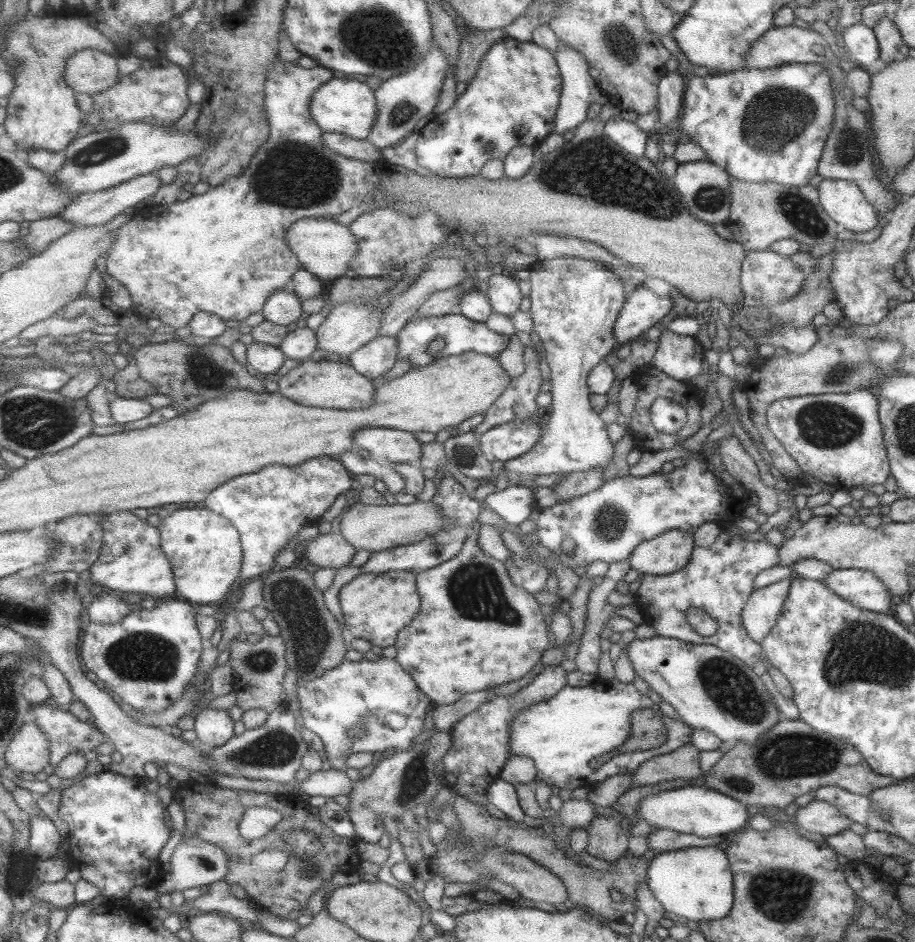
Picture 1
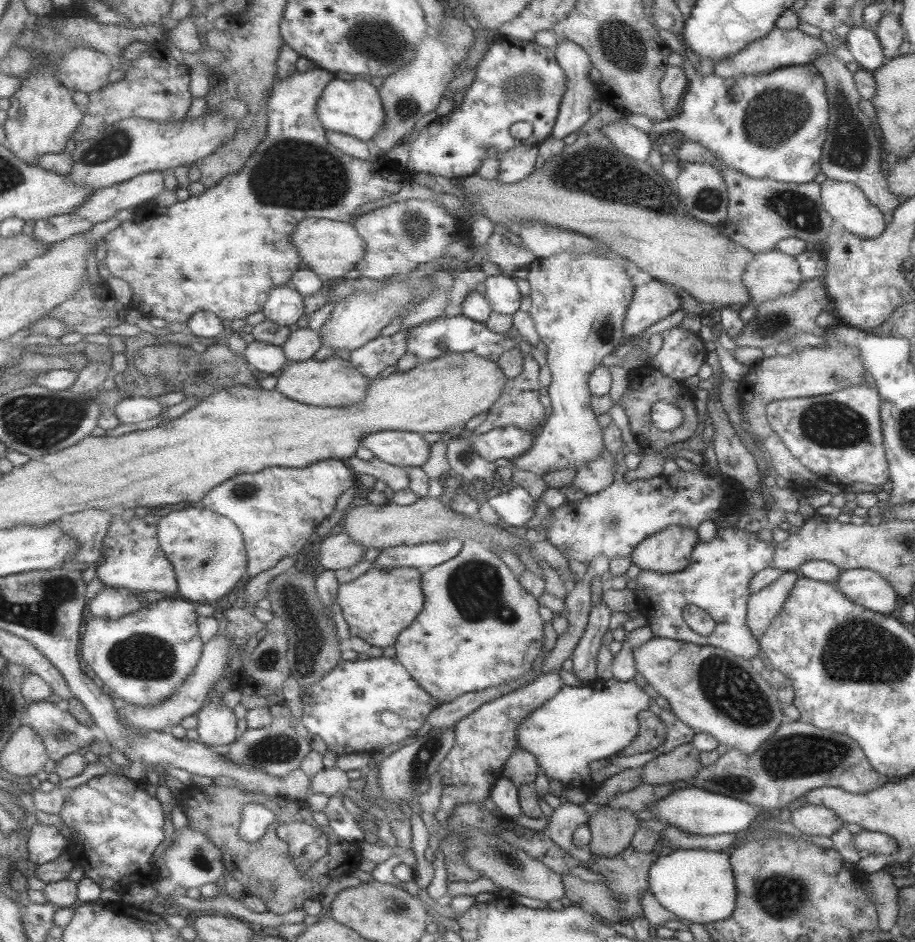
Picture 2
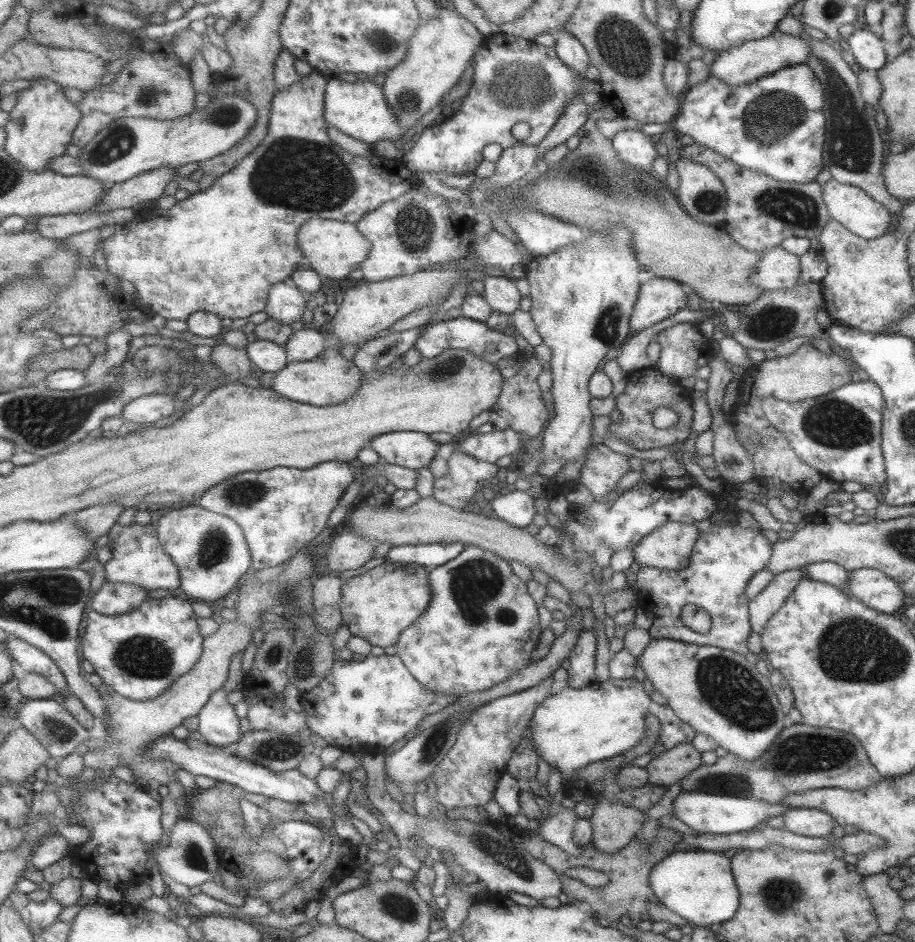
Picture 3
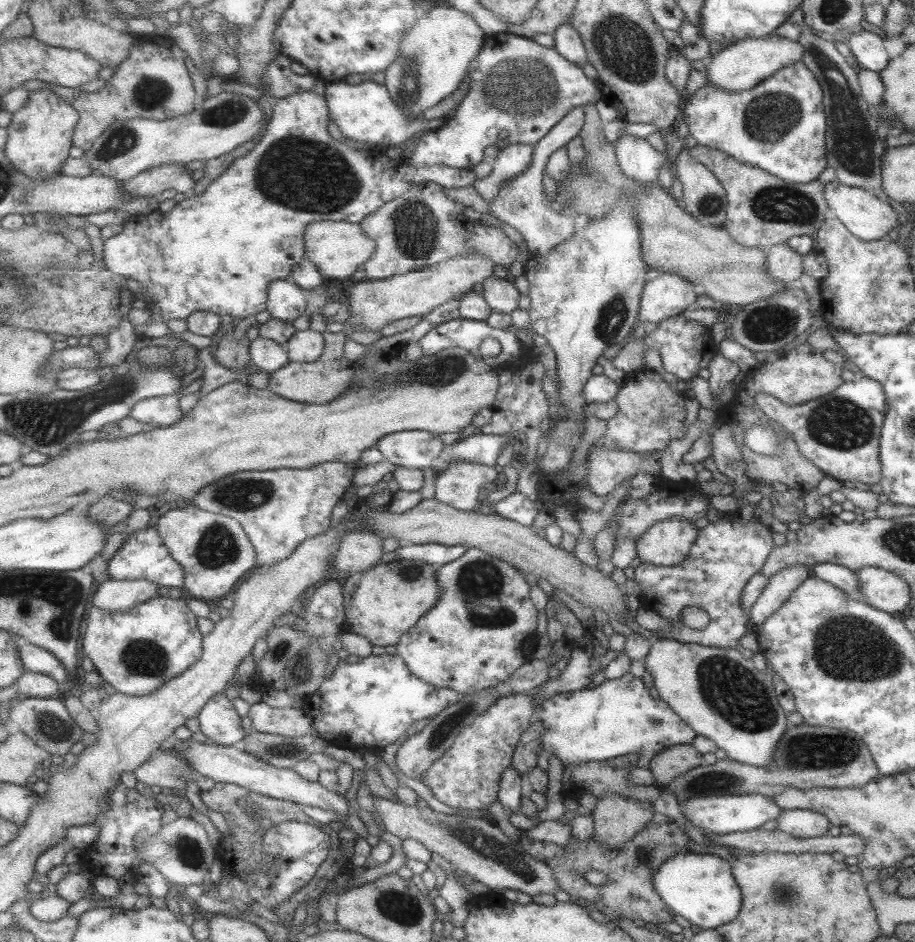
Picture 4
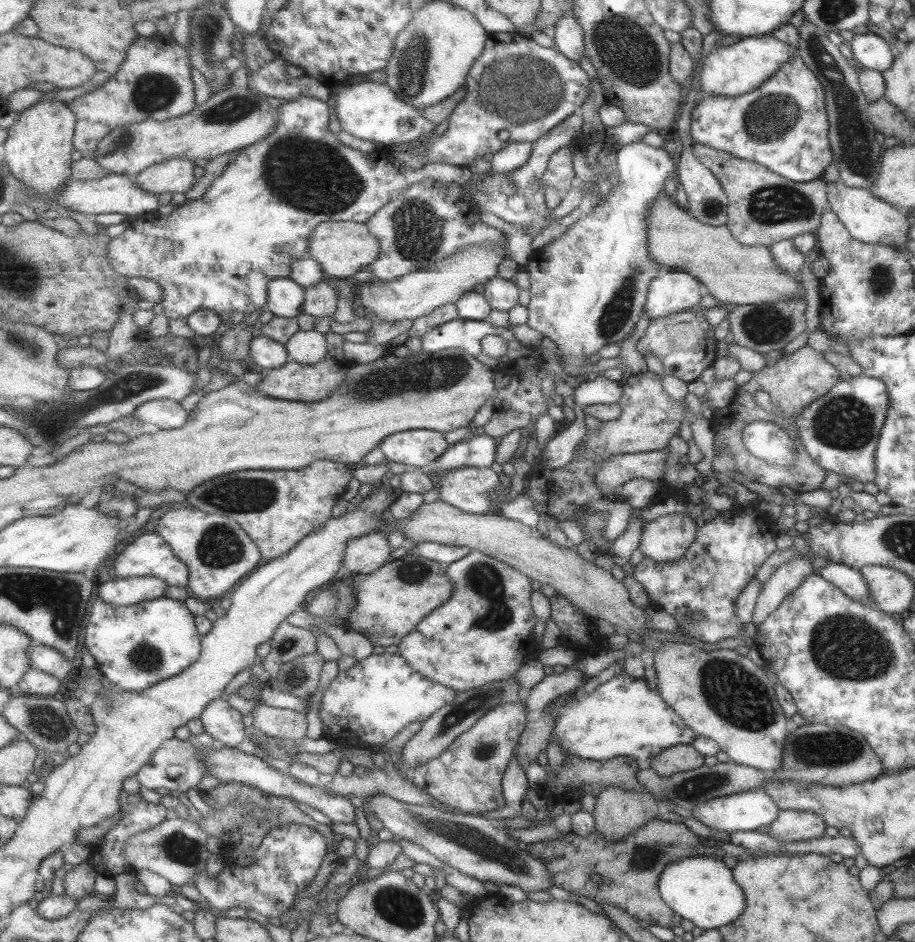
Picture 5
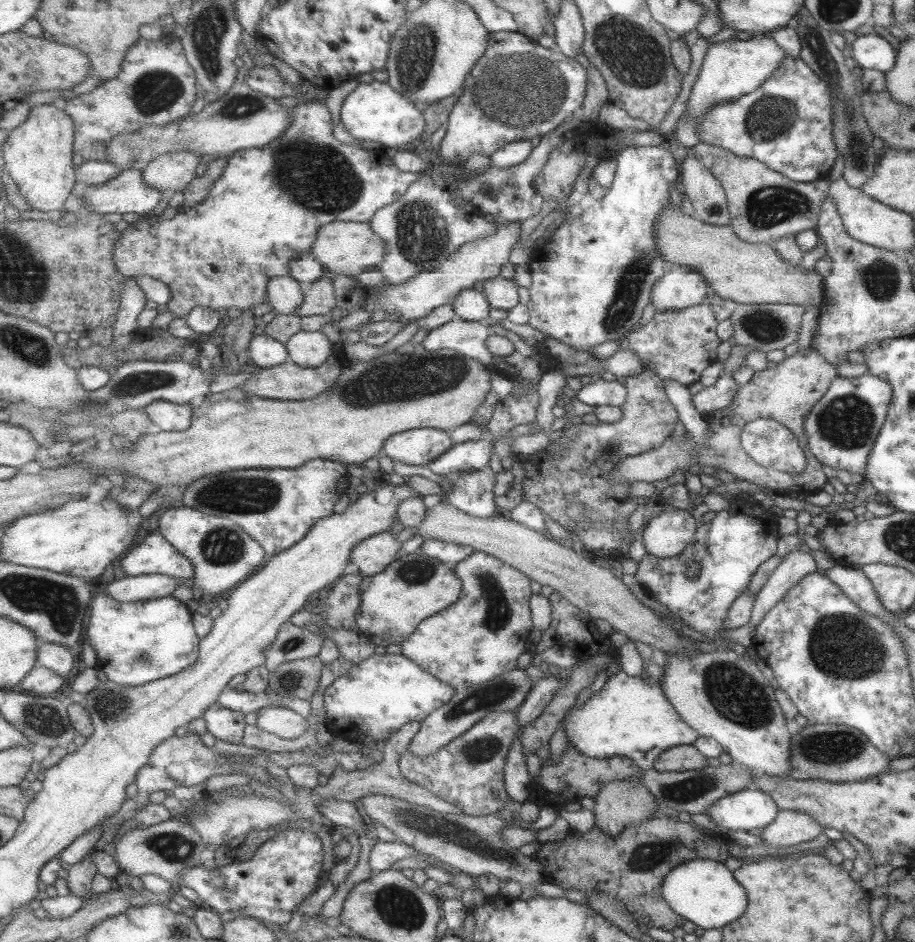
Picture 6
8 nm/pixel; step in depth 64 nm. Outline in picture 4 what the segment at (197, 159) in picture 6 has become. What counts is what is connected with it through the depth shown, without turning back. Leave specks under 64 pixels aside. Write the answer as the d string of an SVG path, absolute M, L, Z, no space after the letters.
M163 164L143 172L129 182L125 181L123 187L132 196L143 198L159 198L161 192L169 189L185 196L193 196L198 185L191 174L185 164Z

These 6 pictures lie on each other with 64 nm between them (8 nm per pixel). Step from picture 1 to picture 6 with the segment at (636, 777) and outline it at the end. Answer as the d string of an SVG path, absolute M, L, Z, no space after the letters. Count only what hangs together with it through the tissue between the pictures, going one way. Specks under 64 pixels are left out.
M691 745L669 747L660 752L653 761L652 768L659 772L681 772L700 769L707 765L707 758Z

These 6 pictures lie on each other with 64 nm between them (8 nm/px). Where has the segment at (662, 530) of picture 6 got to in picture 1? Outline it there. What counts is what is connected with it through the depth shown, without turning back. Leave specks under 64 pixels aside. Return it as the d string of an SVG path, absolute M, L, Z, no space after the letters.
M669 530L640 543L628 562L639 576L669 575L688 564L693 548L693 535Z

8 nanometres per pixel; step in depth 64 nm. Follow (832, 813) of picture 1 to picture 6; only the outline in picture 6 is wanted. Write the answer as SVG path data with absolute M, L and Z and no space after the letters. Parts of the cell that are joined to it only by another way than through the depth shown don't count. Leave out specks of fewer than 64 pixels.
M778 810L776 817L761 832L764 846L793 846L821 834L821 825L812 816L792 810Z

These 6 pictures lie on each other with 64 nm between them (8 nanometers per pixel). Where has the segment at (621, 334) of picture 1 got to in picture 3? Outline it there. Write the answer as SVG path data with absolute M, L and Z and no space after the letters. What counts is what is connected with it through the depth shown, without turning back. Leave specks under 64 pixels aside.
M649 276L641 285L630 316L632 333L643 331L655 322L661 322L684 308L687 302L687 290L688 288L672 278Z

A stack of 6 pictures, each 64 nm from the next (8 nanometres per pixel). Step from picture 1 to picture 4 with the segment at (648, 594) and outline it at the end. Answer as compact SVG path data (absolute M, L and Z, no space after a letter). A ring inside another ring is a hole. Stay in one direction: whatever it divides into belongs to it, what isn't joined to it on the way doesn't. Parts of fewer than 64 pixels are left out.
M754 518L746 524L723 520L708 522L698 530L697 539L681 563L671 567L640 563L632 580L643 593L643 606L658 612L668 624L652 632L679 642L737 649L741 636L753 629L747 626L749 618L739 606L742 589L751 576L761 571L773 548L771 530ZM687 606L707 612L709 623L703 629L691 629L681 623L679 611Z

